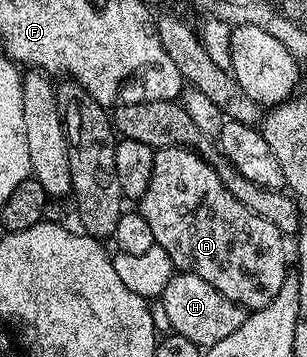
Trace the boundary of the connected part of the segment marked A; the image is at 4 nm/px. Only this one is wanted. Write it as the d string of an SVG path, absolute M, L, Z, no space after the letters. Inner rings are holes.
M161 148L156 151L153 158L153 178L149 178L149 190L145 190L143 197L137 201L137 211L143 215L145 222L149 222L149 227L153 229L156 245L166 250L178 271L197 274L197 278L209 282L217 291L225 294L225 298L229 298L234 304L240 304L244 310L267 308L269 302L273 302L277 290L281 290L281 286L289 274L289 252L288 249L287 252L283 249L284 233L279 232L277 226L273 226L265 218L253 214L253 210L249 210L243 203L238 202L233 194L229 194L225 182L221 182L221 178L217 178L213 166L207 163L199 153L192 152L190 148Z

